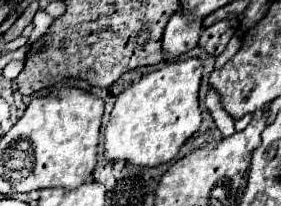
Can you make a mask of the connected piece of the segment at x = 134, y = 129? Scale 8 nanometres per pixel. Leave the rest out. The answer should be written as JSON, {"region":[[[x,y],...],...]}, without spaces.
{"region":[[[199,57],[177,59],[145,73],[139,83],[125,87],[115,101],[105,129],[105,157],[123,159],[141,167],[153,167],[171,161],[179,147],[199,129],[199,85],[203,61]]]}

